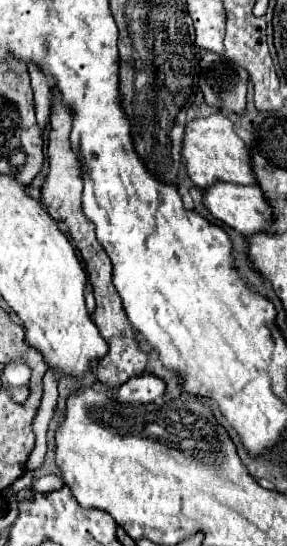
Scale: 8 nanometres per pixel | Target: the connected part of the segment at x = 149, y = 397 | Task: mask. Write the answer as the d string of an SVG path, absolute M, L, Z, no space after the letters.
M153 374L133 376L125 384L113 390L113 398L119 404L149 404L163 396L165 382Z

